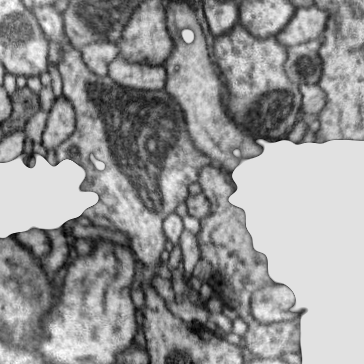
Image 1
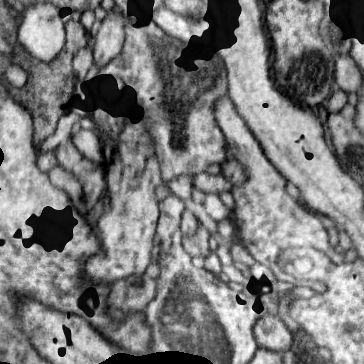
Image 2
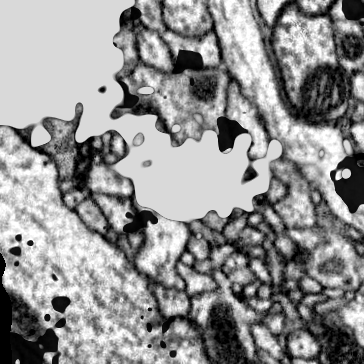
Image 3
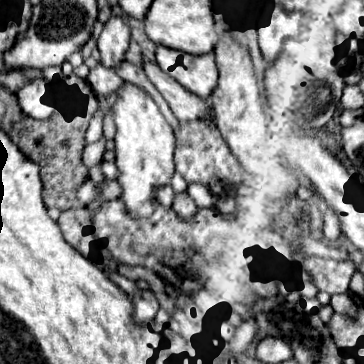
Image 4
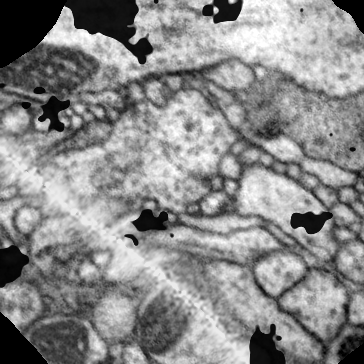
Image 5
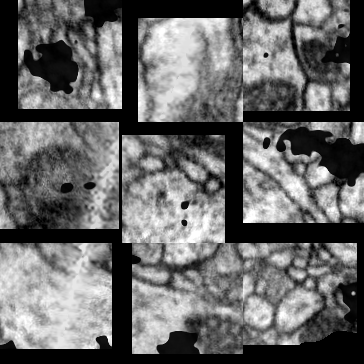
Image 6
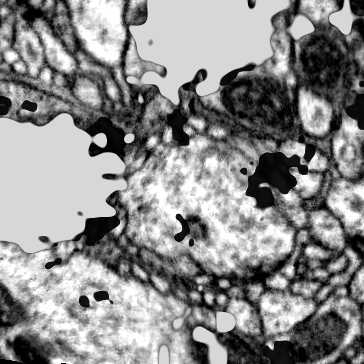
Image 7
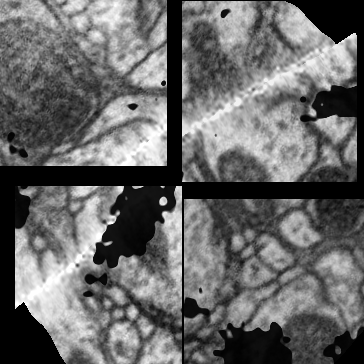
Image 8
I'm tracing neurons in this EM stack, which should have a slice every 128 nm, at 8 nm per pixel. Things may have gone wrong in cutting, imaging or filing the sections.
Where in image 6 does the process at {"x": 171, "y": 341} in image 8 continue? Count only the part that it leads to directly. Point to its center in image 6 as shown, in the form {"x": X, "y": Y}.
{"x": 297, "y": 309}

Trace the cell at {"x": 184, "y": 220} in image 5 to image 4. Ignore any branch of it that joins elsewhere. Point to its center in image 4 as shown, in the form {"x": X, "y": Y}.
{"x": 129, "y": 72}

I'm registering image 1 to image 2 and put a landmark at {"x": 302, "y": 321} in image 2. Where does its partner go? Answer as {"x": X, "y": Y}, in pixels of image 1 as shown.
{"x": 294, "y": 354}

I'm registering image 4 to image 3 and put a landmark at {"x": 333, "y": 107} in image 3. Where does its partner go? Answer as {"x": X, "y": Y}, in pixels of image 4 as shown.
{"x": 320, "y": 111}

